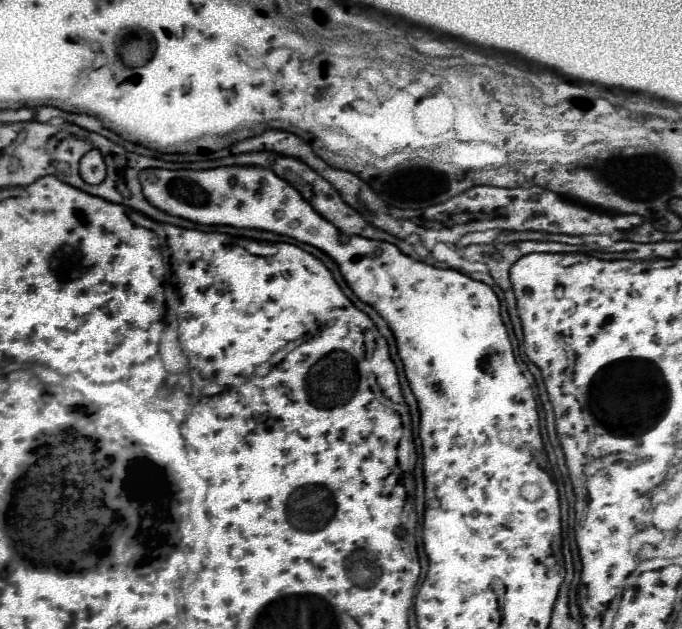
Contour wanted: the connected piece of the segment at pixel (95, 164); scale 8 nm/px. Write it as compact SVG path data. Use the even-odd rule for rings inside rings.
M94 149L94 151L88 151L82 159L80 159L80 177L90 183L90 185L96 185L100 181L104 181L106 177L106 167L104 167L104 161L102 161L102 155Z

